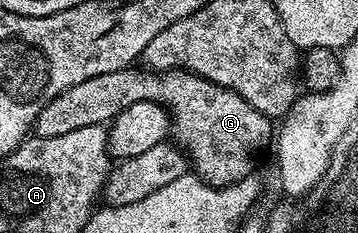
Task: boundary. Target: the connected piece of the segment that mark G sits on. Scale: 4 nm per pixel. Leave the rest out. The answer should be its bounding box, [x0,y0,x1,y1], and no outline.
[33,66,273,188]

